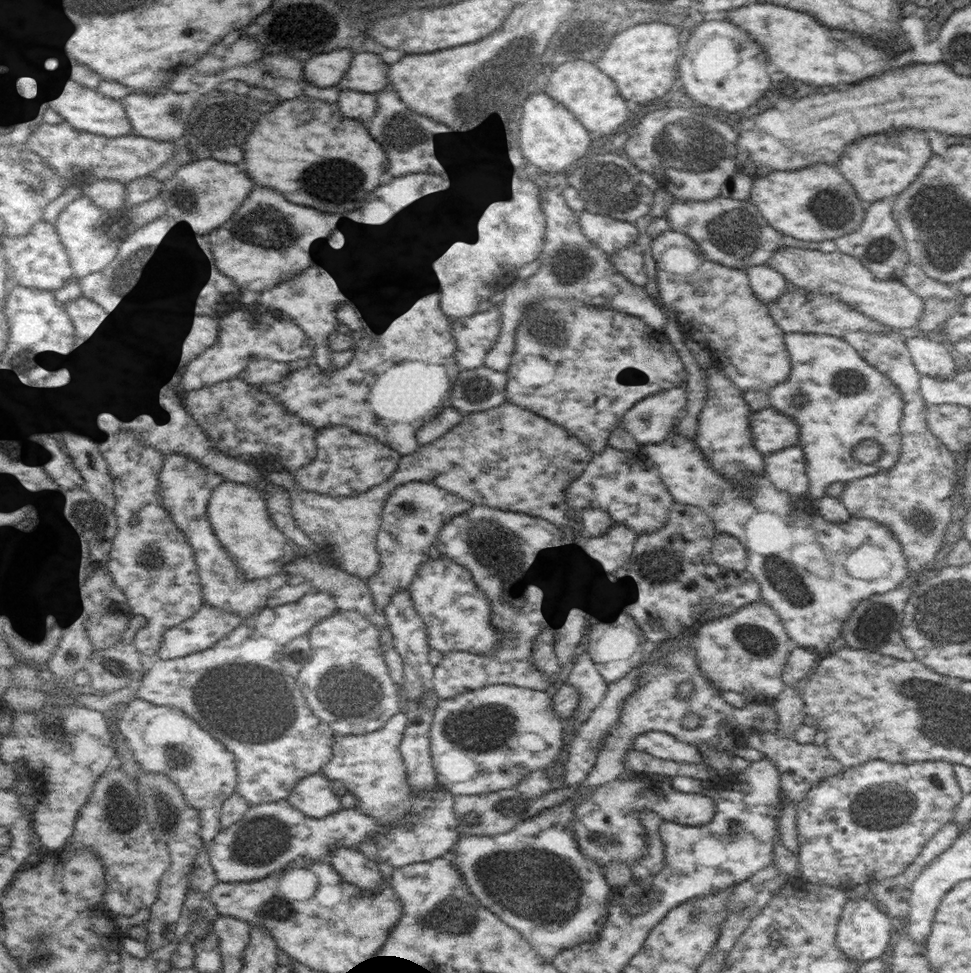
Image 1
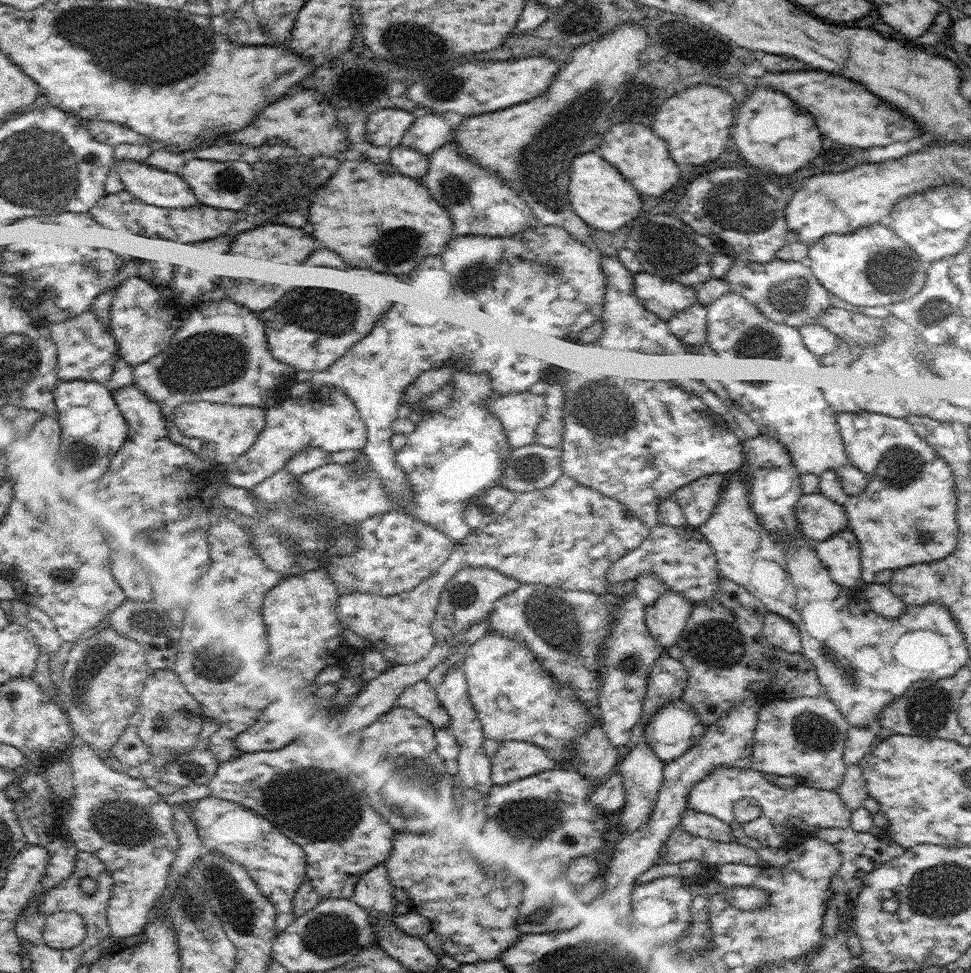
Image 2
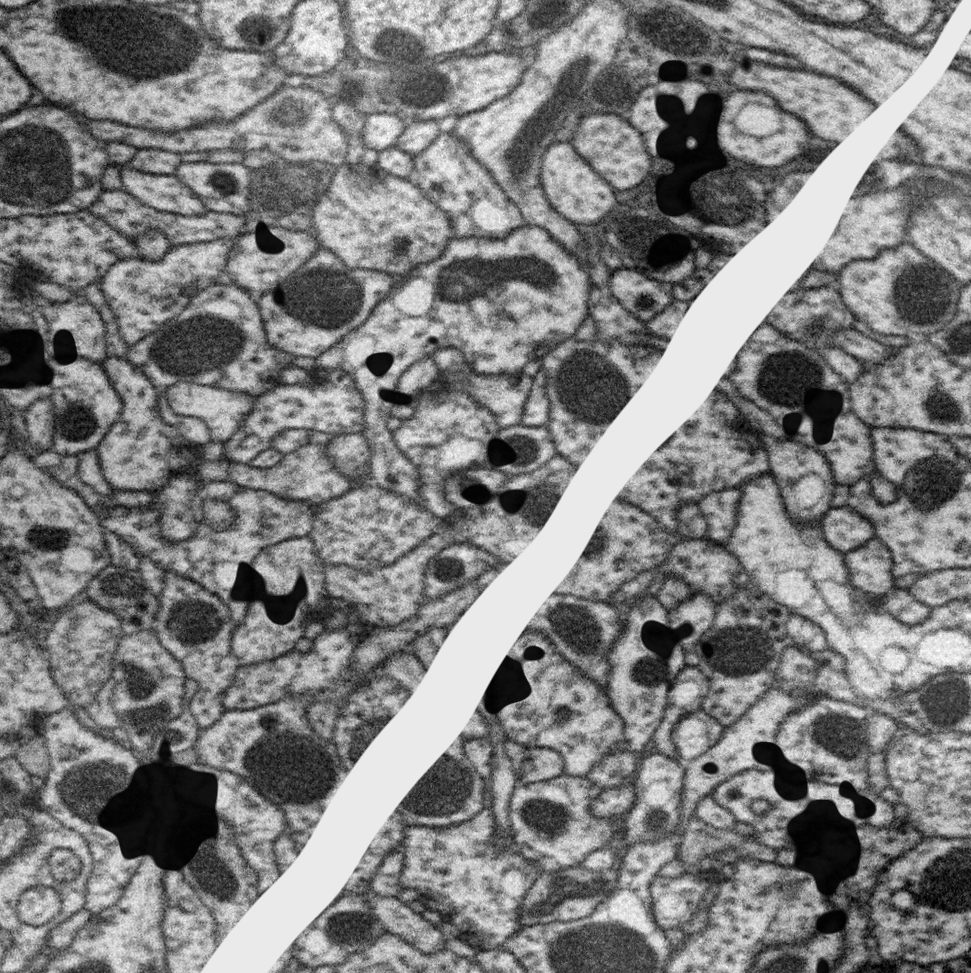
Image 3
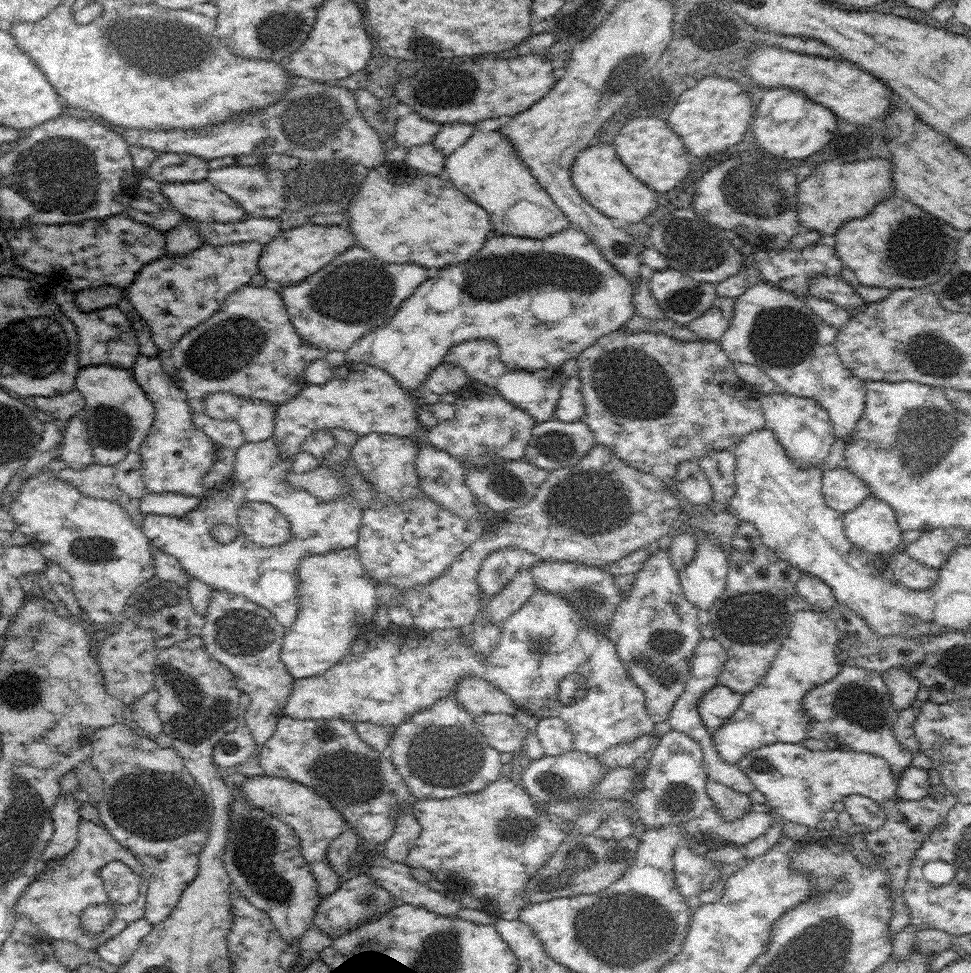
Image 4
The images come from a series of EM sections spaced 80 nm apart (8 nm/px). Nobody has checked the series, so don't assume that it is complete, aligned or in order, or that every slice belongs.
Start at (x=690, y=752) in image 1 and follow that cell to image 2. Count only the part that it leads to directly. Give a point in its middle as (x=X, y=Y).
(x=706, y=826)

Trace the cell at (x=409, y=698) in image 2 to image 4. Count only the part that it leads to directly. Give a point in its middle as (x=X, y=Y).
(x=480, y=697)

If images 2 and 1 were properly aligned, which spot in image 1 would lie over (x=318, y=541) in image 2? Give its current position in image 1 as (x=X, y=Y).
(x=265, y=446)

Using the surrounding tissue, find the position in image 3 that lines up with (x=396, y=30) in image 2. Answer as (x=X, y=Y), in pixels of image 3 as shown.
(x=383, y=35)

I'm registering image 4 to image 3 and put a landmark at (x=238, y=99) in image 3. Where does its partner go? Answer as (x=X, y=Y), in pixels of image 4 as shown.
(x=262, y=102)

